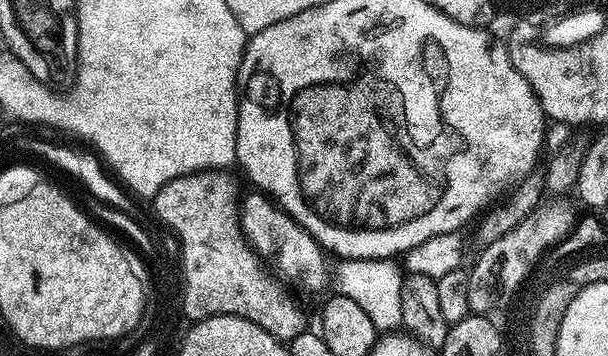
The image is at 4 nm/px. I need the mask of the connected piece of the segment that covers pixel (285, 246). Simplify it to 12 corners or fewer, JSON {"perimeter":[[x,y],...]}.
{"perimeter":[[263,193],[239,200],[244,242],[304,295],[334,279],[329,252]]}

